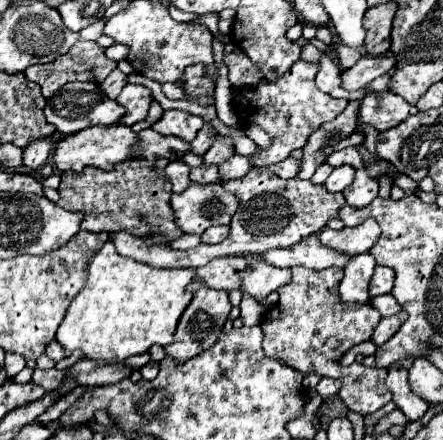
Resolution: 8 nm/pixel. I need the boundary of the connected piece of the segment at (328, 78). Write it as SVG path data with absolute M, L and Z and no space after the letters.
M332 42L330 48L328 48L328 52L324 52L324 56L322 56L322 60L320 60L320 70L318 70L318 74L316 74L316 86L318 86L322 92L326 92L326 94L330 94L334 88L342 86L340 70L338 70L338 68L332 64L332 60L330 60L330 56L336 54L336 52L334 52L334 44L336 44L336 42Z

